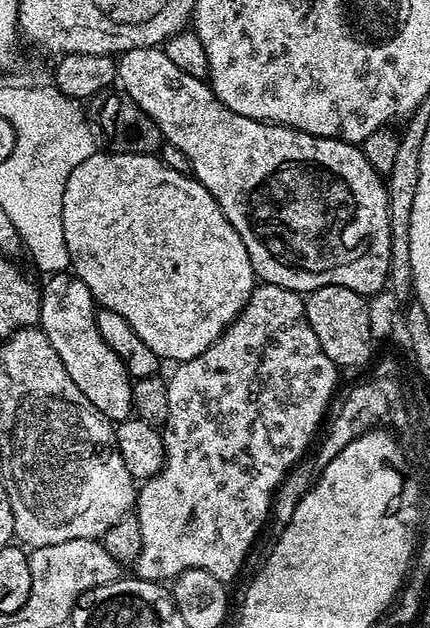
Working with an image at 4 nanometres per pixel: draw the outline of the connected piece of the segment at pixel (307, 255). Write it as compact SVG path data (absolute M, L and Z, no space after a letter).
M140 47L122 51L117 59L117 77L120 90L129 95L131 101L135 101L135 105L139 105L139 109L143 109L143 113L147 113L151 121L155 121L155 125L159 125L162 140L175 145L175 149L180 149L187 156L187 161L191 161L193 178L198 179L209 190L211 197L215 197L219 209L223 209L235 233L243 237L243 245L247 245L247 257L251 257L253 274L261 283L279 285L283 289L291 289L298 293L308 293L323 285L343 285L347 289L355 289L355 293L366 297L375 296L386 290L389 283L389 262L391 261L388 189L386 180L373 168L371 161L367 161L367 157L358 144L348 143L342 139L319 137L306 131L297 131L294 127L282 127L279 123L260 123L251 117L243 117L227 109L227 105L223 105L223 101L215 97L213 88L206 80L191 77L191 73L183 73L183 69L177 68L172 63L171 57L167 57L167 53L161 47Z

